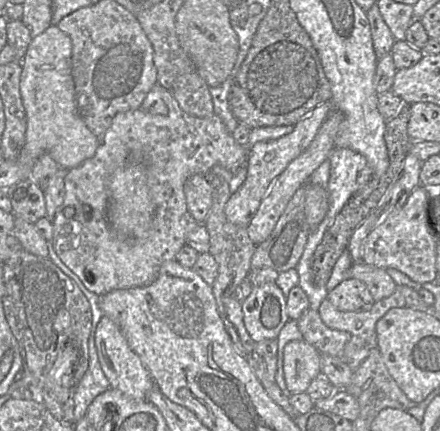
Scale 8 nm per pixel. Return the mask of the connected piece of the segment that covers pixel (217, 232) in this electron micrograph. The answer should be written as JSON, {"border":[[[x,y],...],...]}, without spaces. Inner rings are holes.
{"border":[[[209,171],[204,176],[206,176],[212,188],[212,205],[205,220],[206,229],[209,233],[209,252],[215,258],[218,264],[218,274],[212,285],[212,290],[216,300],[218,313],[228,334],[231,337],[236,351],[241,355],[245,355],[246,352],[242,346],[238,333],[235,327],[227,319],[225,300],[231,296],[234,296],[234,292],[238,285],[244,279],[248,278],[250,274],[252,256],[257,245],[255,245],[250,239],[247,232],[247,227],[233,224],[226,217],[225,206],[232,195],[230,192],[229,182],[227,182],[222,176],[212,171]]]}

